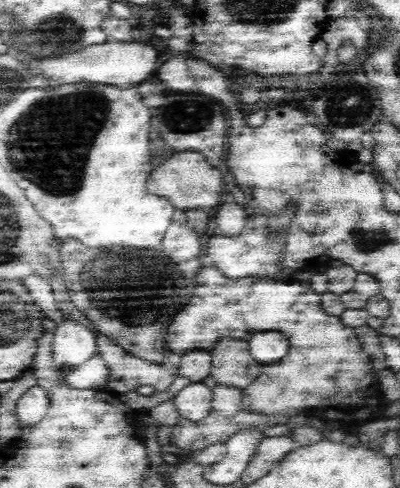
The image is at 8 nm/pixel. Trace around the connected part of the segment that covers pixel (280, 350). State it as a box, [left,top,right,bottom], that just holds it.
[250,332,288,364]

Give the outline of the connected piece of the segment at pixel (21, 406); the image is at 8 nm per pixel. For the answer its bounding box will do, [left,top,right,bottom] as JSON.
[16,386,52,432]

